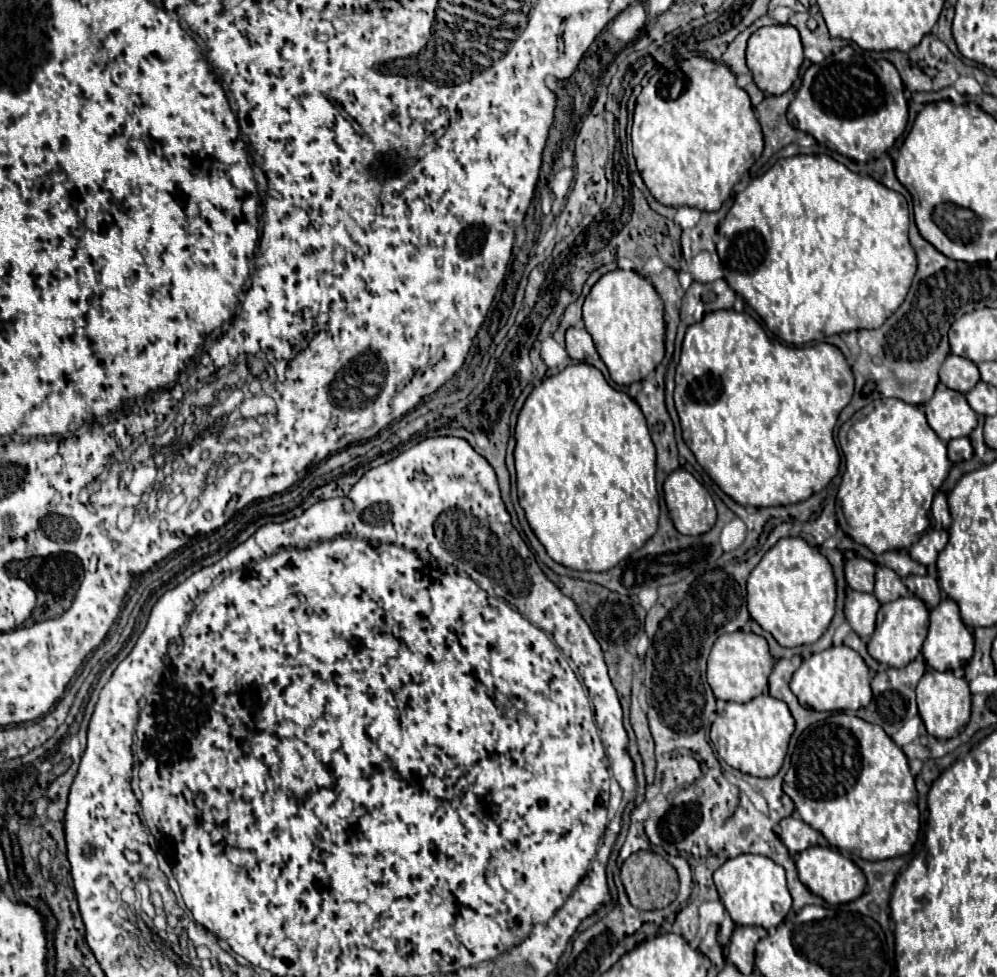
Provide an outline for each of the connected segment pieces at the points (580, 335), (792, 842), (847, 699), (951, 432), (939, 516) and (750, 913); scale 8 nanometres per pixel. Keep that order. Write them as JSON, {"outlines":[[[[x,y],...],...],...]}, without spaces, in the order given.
{"outlines":[[[[568,329],[566,331],[566,351],[574,361],[590,361],[596,357],[596,349],[592,337],[584,329]]],[[[792,815],[780,821],[780,839],[788,847],[790,855],[796,855],[812,845],[820,843],[820,833],[806,825],[800,817]]],[[[832,645],[830,649],[804,659],[790,681],[790,689],[804,707],[814,711],[858,711],[872,699],[868,665],[854,649],[846,645]]],[[[942,383],[936,387],[934,397],[924,409],[928,425],[942,441],[968,437],[976,425],[976,413],[968,405],[966,397],[958,391],[946,389]]],[[[936,493],[934,503],[932,503],[932,515],[936,519],[938,525],[942,525],[942,529],[948,529],[952,519],[950,519],[950,511],[948,511],[948,503],[946,503],[946,495],[944,493]]],[[[738,855],[734,859],[728,859],[720,869],[716,869],[714,883],[720,901],[736,925],[758,925],[768,930],[782,923],[792,907],[784,869],[762,855]]]]}

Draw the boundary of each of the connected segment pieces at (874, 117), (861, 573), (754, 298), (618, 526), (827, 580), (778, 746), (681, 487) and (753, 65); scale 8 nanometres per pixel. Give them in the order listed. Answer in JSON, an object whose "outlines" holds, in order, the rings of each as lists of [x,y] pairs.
{"outlines":[[[[846,45],[822,63],[810,65],[802,75],[802,87],[790,103],[790,125],[810,133],[818,143],[854,161],[868,161],[874,151],[886,151],[904,133],[908,103],[902,79],[886,59],[874,59],[868,51]]],[[[854,557],[846,561],[846,583],[856,591],[872,593],[874,589],[874,571],[876,565],[872,561],[866,561],[864,557]]],[[[796,155],[788,159],[778,159],[762,177],[756,177],[750,181],[750,185],[744,191],[738,191],[734,197],[734,203],[730,211],[726,213],[724,221],[718,227],[718,255],[720,261],[724,261],[724,279],[728,285],[746,299],[746,303],[762,317],[766,327],[780,337],[788,345],[806,345],[812,341],[822,341],[828,335],[836,333],[848,333],[858,329],[878,329],[904,301],[908,287],[912,283],[912,277],[916,273],[916,253],[914,247],[908,241],[908,203],[906,199],[884,187],[872,177],[860,177],[858,173],[852,173],[842,163],[834,161],[828,155]]],[[[570,365],[532,389],[518,415],[514,461],[520,507],[530,529],[556,563],[578,571],[606,571],[656,533],[656,451],[646,419],[636,401],[612,389],[596,367]]],[[[800,537],[780,539],[760,563],[752,569],[748,583],[748,613],[750,617],[782,647],[810,645],[822,637],[834,617],[836,581],[832,565],[816,549]]],[[[758,695],[748,703],[726,703],[710,729],[710,739],[718,755],[734,769],[754,777],[774,777],[786,757],[794,719],[788,705],[770,695]]],[[[674,469],[664,481],[664,499],[674,527],[682,535],[702,535],[716,521],[710,493],[684,469]]],[[[792,25],[760,27],[748,39],[746,65],[748,65],[750,73],[752,73],[754,83],[758,85],[758,89],[762,89],[768,95],[786,93],[792,87],[792,83],[798,79],[798,71],[800,71],[802,61],[804,61],[804,55],[802,55],[800,35]]]]}

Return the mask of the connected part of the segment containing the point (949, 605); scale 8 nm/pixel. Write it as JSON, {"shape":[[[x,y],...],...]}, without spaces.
{"shape":[[[952,599],[940,601],[930,613],[930,629],[922,655],[936,671],[954,671],[964,667],[974,653],[972,633],[960,619],[958,605]]]}

